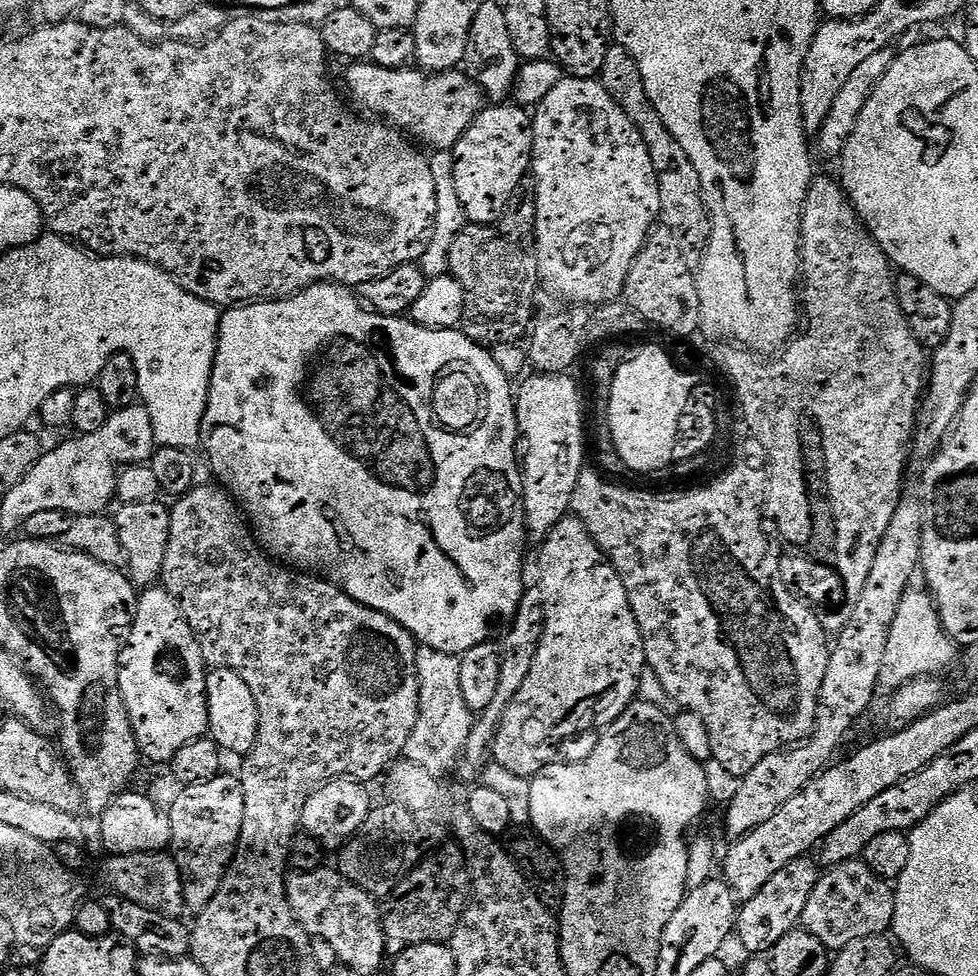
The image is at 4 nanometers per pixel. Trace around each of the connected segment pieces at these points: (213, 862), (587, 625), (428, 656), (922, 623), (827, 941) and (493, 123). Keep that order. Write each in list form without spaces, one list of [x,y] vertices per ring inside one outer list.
[[[227,774],[215,776],[210,782],[181,787],[179,791],[172,808],[167,809],[172,827],[170,854],[182,874],[185,905],[199,910],[218,894],[236,853],[236,843],[242,834],[244,795],[239,779]]]
[[[575,515],[565,516],[563,520],[558,522],[558,526],[554,526],[550,530],[550,534],[542,541],[539,548],[540,580],[538,580],[538,586],[542,590],[544,609],[546,610],[542,642],[538,642],[538,654],[534,654],[534,666],[530,666],[530,674],[526,674],[526,682],[522,682],[522,690],[518,690],[518,694],[514,694],[514,698],[502,714],[502,722],[498,726],[498,734],[494,738],[494,746],[492,747],[492,760],[499,767],[510,770],[510,774],[529,778],[538,775],[545,766],[553,763],[557,759],[556,751],[559,750],[560,743],[570,739],[580,727],[590,727],[599,716],[601,725],[604,726],[612,724],[618,719],[637,699],[640,691],[640,675],[646,670],[644,639],[638,630],[638,622],[634,618],[634,610],[630,606],[630,598],[626,594],[626,586],[622,586],[622,578],[618,578],[614,566],[608,561],[608,555],[596,545],[584,523],[576,519]]]
[[[423,646],[416,650],[416,673],[420,683],[420,713],[410,738],[406,738],[403,759],[418,762],[418,766],[430,770],[438,778],[457,767],[464,743],[470,736],[474,714],[462,698],[462,685],[458,679],[460,657],[451,656],[442,650]]]
[[[910,590],[898,606],[894,626],[888,631],[886,658],[880,671],[881,685],[888,690],[895,690],[914,674],[935,677],[943,668],[948,668],[958,660],[958,645],[946,634],[936,609],[936,601],[927,591]]]
[[[861,859],[827,869],[818,879],[803,911],[801,925],[830,952],[837,952],[860,938],[883,935],[892,925],[895,889]]]
[[[512,102],[485,107],[451,149],[454,183],[467,219],[473,224],[495,224],[507,203],[524,183],[532,166],[532,116]]]

